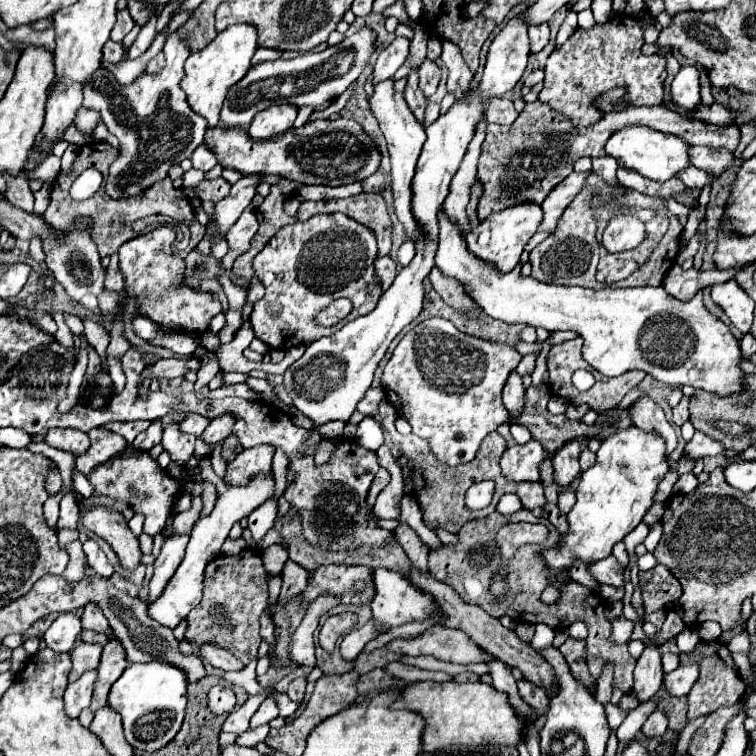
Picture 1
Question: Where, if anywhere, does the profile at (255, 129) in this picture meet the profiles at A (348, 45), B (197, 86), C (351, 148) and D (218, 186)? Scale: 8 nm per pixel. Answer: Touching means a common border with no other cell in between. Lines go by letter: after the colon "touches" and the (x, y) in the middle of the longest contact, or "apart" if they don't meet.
A: touches (273, 104)
B: apart
C: touches (270, 138)
D: apart

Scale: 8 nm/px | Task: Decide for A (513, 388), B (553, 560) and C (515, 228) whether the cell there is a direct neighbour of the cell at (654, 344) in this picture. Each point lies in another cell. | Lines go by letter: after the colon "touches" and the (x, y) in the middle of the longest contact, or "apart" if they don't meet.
A: apart
B: apart
C: touches (485, 260)

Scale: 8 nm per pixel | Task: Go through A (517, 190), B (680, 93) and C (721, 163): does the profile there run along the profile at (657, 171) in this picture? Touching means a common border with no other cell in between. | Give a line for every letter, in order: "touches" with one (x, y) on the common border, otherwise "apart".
A: touches (645, 126)
B: apart
C: touches (688, 155)

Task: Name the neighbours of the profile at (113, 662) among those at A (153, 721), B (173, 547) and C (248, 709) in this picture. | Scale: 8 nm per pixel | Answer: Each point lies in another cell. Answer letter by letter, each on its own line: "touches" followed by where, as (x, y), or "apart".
A: touches (114, 682)
B: apart
C: apart

